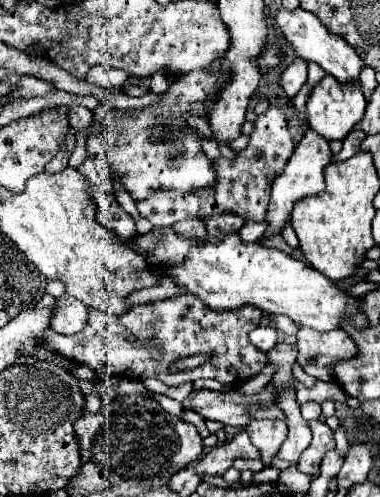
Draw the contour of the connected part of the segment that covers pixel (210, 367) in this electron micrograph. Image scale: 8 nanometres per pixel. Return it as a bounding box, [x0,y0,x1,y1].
[44,297,268,387]

